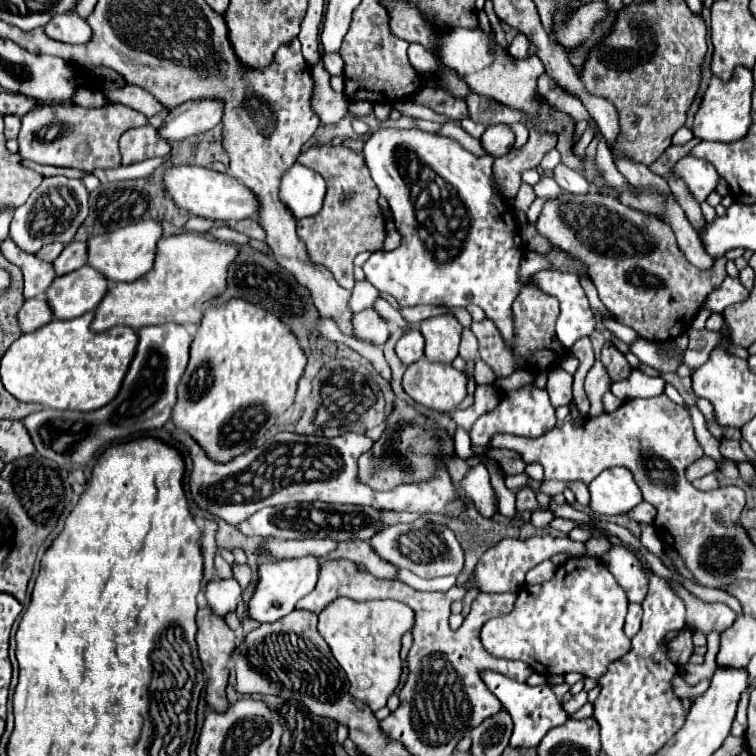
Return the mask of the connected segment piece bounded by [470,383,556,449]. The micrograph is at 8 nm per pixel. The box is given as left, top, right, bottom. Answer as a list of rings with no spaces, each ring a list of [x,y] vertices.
[[[528,383],[516,391],[502,391],[500,403],[496,409],[484,413],[476,419],[476,423],[470,427],[470,441],[474,447],[490,447],[490,439],[496,433],[512,433],[520,437],[540,437],[546,431],[550,431],[556,425],[554,407],[548,399],[548,393],[544,389],[538,389],[536,385]]]

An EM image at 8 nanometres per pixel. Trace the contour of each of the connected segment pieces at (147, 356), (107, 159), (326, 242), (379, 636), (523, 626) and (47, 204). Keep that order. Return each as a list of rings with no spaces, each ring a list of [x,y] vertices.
[[[176,323],[142,327],[138,335],[140,341],[136,357],[130,363],[122,389],[114,401],[88,413],[44,409],[24,419],[32,443],[42,457],[48,457],[66,467],[84,467],[102,447],[138,431],[160,429],[170,419],[172,407],[176,403],[176,385],[186,369],[192,337],[182,325]]]
[[[108,101],[108,105],[102,107],[42,105],[22,117],[22,129],[18,135],[20,155],[26,161],[70,167],[82,173],[92,173],[94,169],[116,169],[122,165],[118,139],[124,131],[144,125],[148,125],[148,119],[142,113],[114,101]]]
[[[338,145],[310,147],[300,153],[296,161],[320,173],[328,187],[322,211],[316,217],[298,221],[298,237],[304,241],[312,263],[324,265],[344,289],[352,289],[352,259],[362,251],[378,251],[384,243],[384,219],[378,205],[378,189],[370,177],[366,161],[360,153]]]
[[[340,597],[318,615],[318,631],[330,645],[334,659],[346,671],[352,697],[378,711],[396,691],[402,675],[400,639],[414,625],[414,613],[408,605],[398,601],[352,601]]]
[[[570,557],[564,565],[556,567],[554,577],[544,581],[544,585],[520,587],[512,613],[496,617],[482,627],[482,643],[488,653],[506,659],[520,659],[544,677],[576,671],[584,677],[598,679],[612,661],[630,651],[630,639],[624,635],[626,607],[628,599],[624,589],[620,589],[618,581],[608,573],[606,565],[598,557]]]
[[[44,177],[42,185],[36,191],[32,191],[28,201],[16,209],[14,219],[10,223],[10,239],[26,253],[36,253],[40,247],[56,241],[68,245],[86,217],[88,191],[80,183],[80,179]]]

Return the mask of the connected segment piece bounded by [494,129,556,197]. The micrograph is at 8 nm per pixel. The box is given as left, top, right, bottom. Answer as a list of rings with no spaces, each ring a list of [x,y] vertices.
[[[530,129],[530,139],[522,149],[512,149],[504,157],[494,159],[494,177],[506,197],[514,197],[520,187],[520,173],[526,169],[536,169],[542,157],[556,147],[556,137],[540,135]]]

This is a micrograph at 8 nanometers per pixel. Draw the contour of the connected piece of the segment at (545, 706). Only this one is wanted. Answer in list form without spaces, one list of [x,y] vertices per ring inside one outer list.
[[[490,669],[482,671],[480,677],[482,677],[484,685],[490,689],[490,693],[494,693],[498,697],[498,701],[512,715],[512,721],[514,721],[514,733],[512,733],[512,739],[510,739],[512,747],[534,747],[534,745],[540,743],[544,733],[548,733],[548,729],[558,727],[558,725],[568,721],[566,711],[562,709],[562,705],[558,703],[556,695],[552,693],[552,689],[548,685],[530,687],[526,683],[512,681],[510,677],[504,677],[504,675],[490,671]]]

